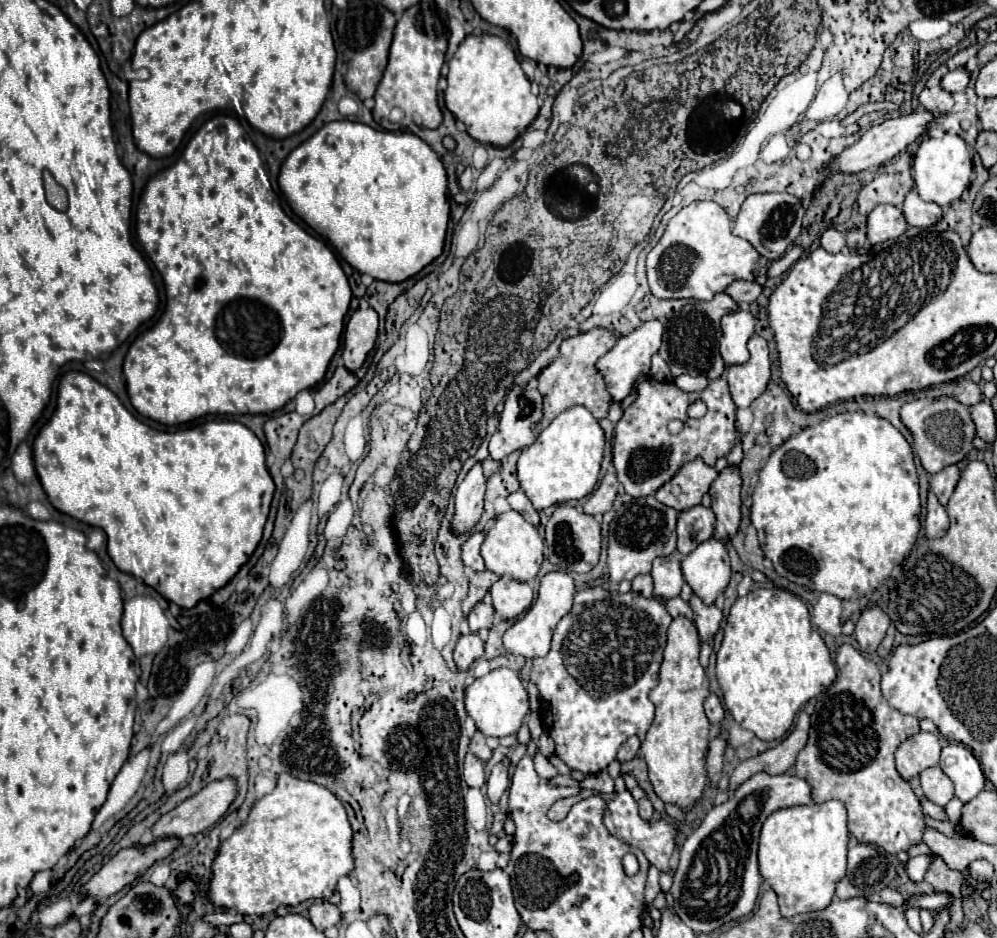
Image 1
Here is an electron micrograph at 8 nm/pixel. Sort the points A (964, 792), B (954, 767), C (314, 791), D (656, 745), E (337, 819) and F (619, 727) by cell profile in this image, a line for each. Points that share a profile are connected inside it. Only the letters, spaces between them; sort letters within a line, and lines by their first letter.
A B
C E
D
F

